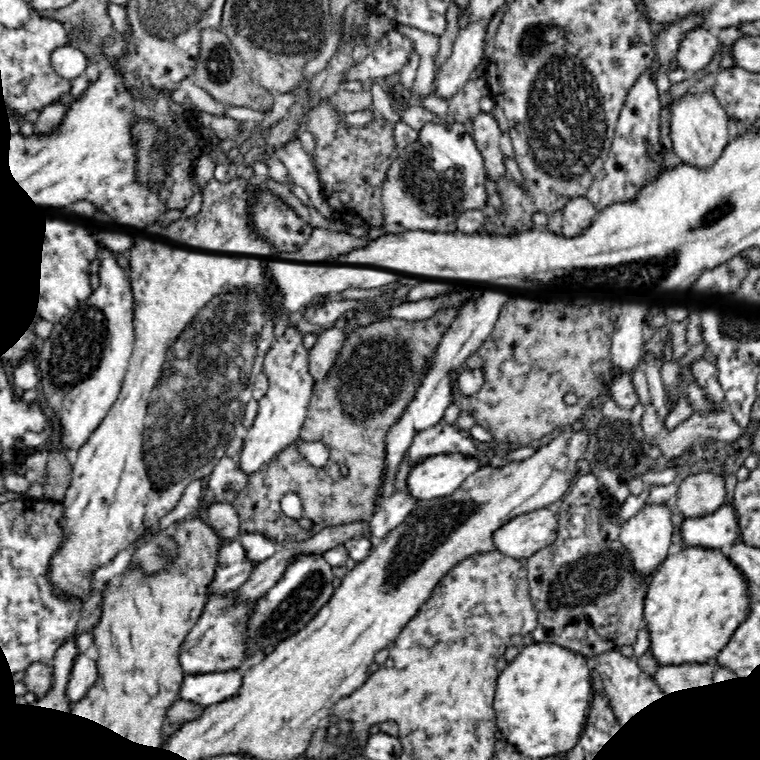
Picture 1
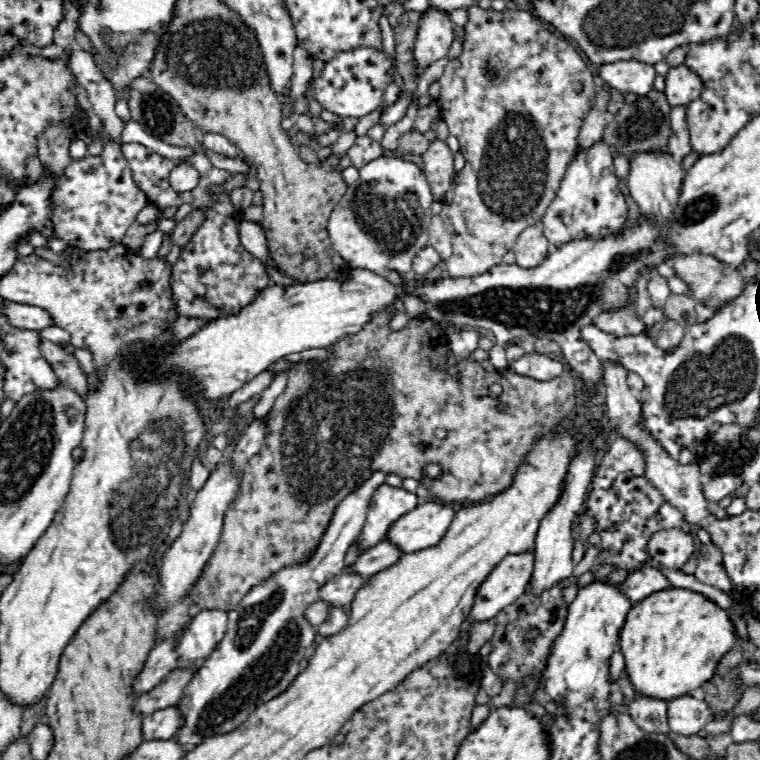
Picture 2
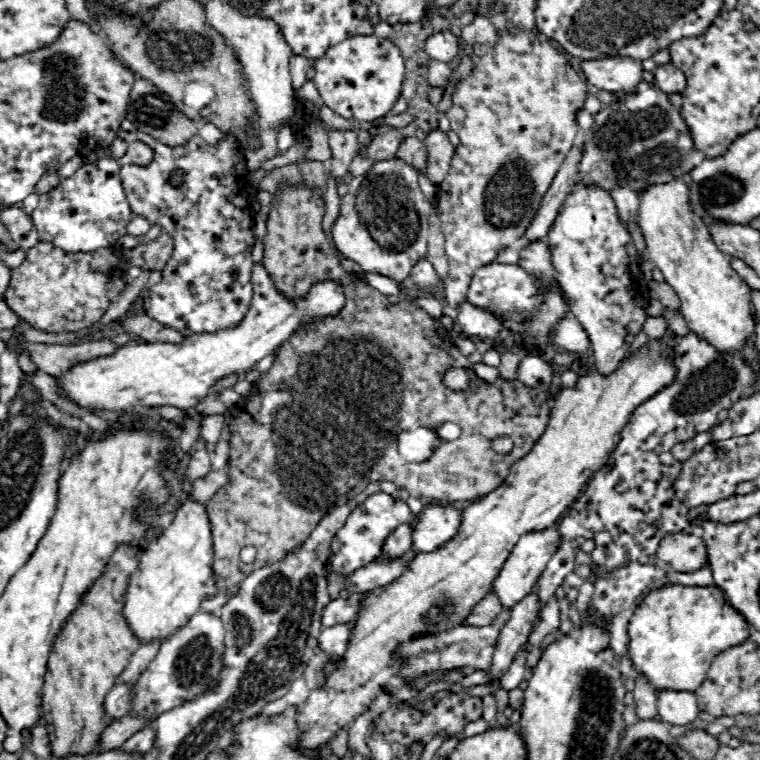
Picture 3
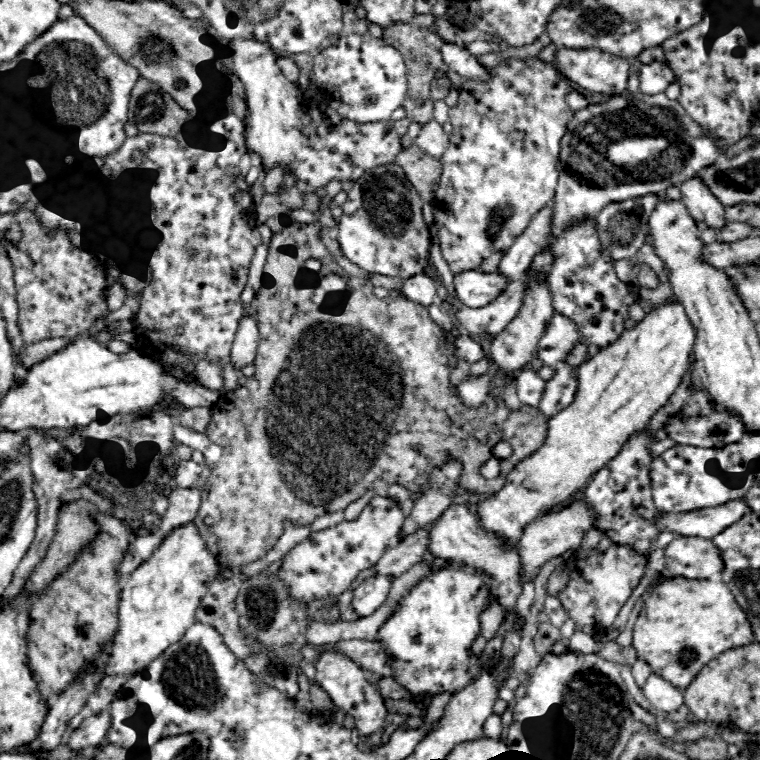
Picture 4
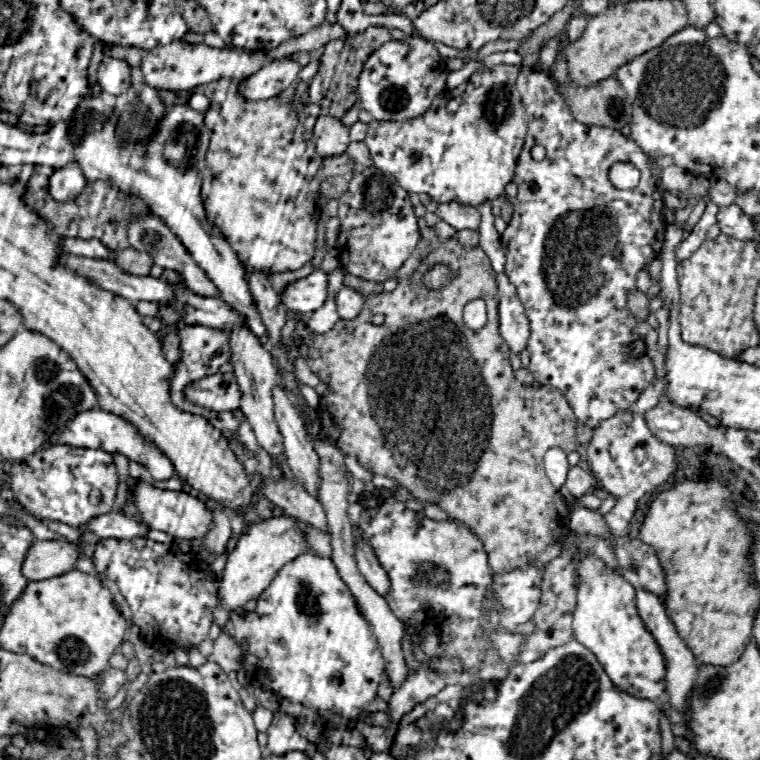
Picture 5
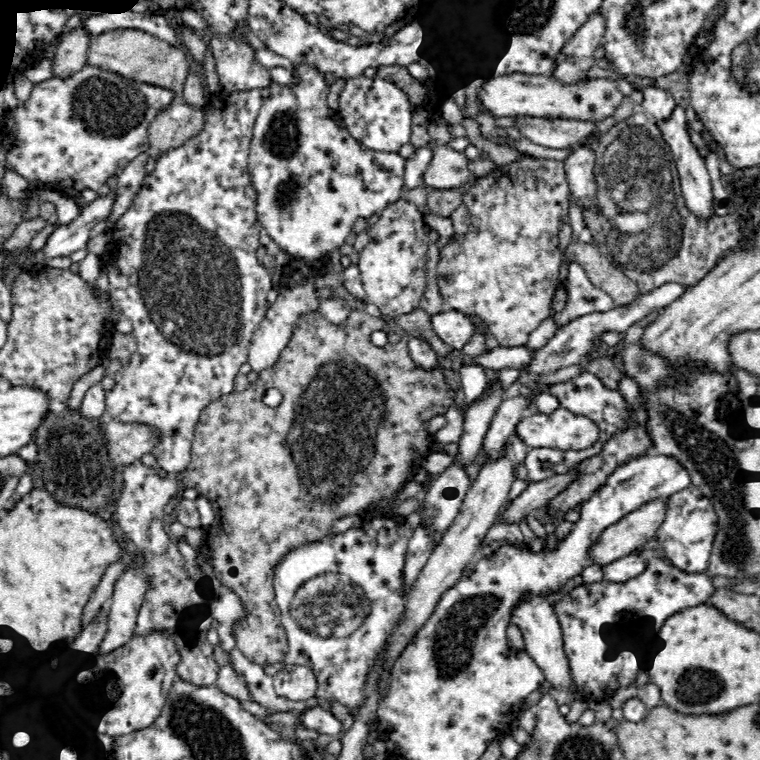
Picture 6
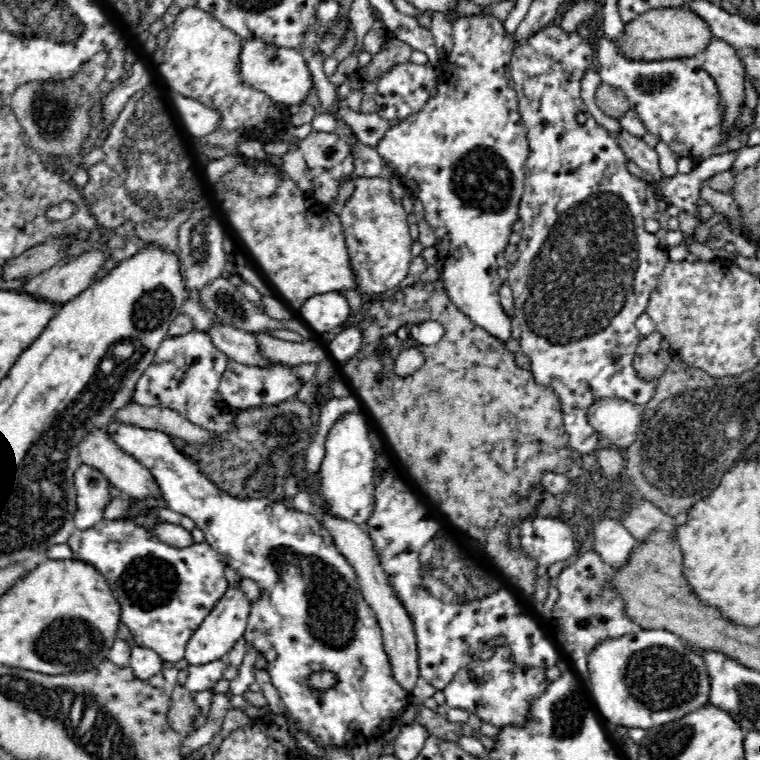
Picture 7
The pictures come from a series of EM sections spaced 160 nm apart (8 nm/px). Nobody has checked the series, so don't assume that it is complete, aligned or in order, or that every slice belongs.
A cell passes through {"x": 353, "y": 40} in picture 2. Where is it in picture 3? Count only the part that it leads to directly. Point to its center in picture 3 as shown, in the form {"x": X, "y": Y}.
{"x": 313, "y": 16}

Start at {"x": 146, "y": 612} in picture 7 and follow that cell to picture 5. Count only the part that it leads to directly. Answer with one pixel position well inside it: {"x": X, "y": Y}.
{"x": 171, "y": 597}

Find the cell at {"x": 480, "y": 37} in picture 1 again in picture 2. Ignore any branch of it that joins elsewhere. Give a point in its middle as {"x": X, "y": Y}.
{"x": 435, "y": 37}

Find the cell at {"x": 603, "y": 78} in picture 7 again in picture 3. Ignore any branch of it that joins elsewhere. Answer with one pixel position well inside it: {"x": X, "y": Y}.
{"x": 24, "y": 117}

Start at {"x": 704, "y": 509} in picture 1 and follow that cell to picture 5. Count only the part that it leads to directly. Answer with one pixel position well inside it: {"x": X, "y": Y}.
{"x": 44, "y": 559}

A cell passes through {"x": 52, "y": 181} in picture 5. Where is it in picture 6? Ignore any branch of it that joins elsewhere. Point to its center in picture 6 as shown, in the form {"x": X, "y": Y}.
{"x": 697, "y": 187}

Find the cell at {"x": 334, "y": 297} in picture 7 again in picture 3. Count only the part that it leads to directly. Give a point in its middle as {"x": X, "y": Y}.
{"x": 504, "y": 288}

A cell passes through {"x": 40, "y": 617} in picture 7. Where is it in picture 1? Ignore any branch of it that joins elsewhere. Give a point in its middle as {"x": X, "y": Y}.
{"x": 697, "y": 600}

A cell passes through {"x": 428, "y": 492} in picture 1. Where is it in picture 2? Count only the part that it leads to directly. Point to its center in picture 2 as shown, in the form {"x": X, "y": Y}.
{"x": 425, "y": 525}

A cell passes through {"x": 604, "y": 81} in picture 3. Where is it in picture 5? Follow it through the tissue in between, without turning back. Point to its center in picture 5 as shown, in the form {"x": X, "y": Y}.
{"x": 177, "y": 67}

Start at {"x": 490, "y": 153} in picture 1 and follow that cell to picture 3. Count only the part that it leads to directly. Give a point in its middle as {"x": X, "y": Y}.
{"x": 440, "y": 148}

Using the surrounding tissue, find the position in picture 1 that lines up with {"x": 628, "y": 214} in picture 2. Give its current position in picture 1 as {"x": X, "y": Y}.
{"x": 673, "y": 193}

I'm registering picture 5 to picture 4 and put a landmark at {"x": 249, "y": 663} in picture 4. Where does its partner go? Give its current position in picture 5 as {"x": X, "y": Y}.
{"x": 510, "y": 663}

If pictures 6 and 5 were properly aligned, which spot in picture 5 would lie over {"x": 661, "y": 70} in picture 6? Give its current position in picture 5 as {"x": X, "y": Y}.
{"x": 121, "y": 32}

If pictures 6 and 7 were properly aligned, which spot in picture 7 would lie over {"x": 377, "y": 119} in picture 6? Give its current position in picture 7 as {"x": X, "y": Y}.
{"x": 395, "y": 94}

